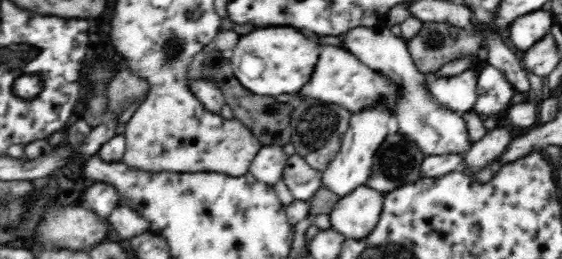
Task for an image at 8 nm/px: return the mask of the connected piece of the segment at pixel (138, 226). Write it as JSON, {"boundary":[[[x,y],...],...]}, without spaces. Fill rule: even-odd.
{"boundary":[[[116,206],[106,220],[110,223],[112,235],[124,243],[151,230],[150,221],[128,206]]]}

